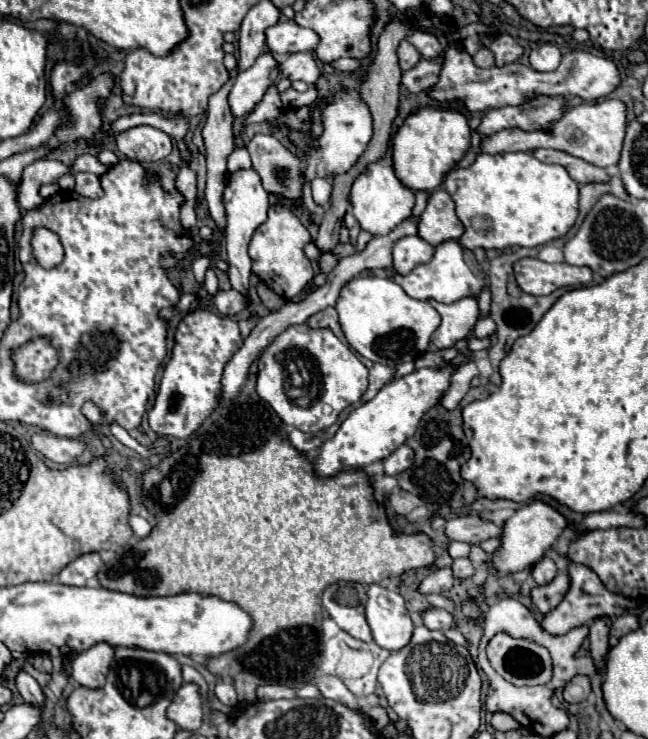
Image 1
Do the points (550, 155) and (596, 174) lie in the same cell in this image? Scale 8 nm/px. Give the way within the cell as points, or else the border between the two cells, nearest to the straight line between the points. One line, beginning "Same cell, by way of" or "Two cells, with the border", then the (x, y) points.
Same cell, by way of (586, 168)

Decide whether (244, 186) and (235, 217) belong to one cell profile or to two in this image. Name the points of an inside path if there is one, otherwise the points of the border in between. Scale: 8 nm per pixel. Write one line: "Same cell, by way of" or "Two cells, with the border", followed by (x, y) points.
Same cell, by way of (241, 202)

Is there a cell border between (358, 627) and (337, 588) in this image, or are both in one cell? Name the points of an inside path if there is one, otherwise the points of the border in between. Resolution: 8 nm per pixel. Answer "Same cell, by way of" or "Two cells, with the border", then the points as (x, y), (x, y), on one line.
Same cell, by way of (352, 622), (326, 603)

